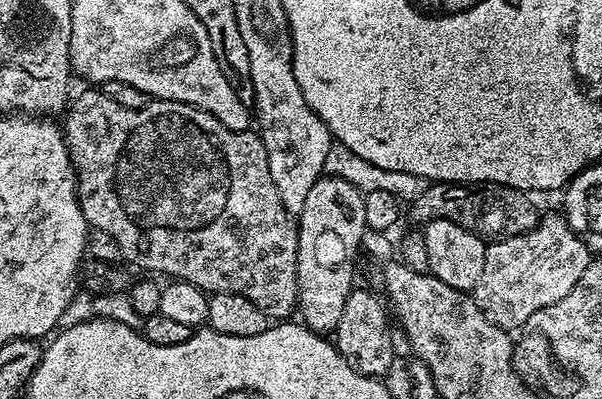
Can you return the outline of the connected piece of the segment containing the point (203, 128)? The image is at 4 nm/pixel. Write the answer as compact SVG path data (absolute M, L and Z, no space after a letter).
M89 90L93 91L83 92L78 99L76 96L68 104L63 115L65 118L63 134L69 156L73 158L73 174L77 177L77 200L90 228L108 233L119 244L124 262L142 267L145 270L142 272L145 273L156 273L158 276L169 275L165 277L190 283L206 293L219 291L239 293L256 303L265 301L272 291L279 290L281 275L292 276L297 265L297 232L294 220L286 213L283 203L279 201L279 191L275 189L275 181L271 181L269 154L260 134L252 130L227 129L227 125L223 125L211 113L201 111L198 107L192 107L186 103L172 103L169 99L158 99L149 102L143 109L123 109L123 105L111 101L111 97L107 97L101 90Z

